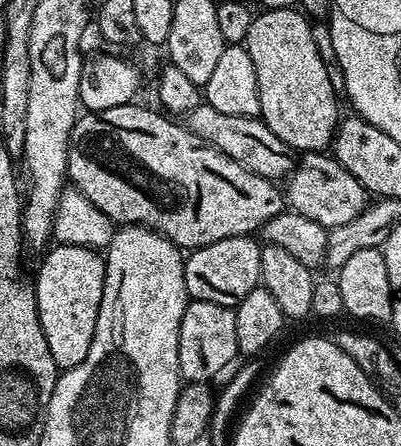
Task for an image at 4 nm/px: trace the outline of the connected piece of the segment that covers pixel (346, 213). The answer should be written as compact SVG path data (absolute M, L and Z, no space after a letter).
M329 153L302 154L296 160L293 172L287 176L283 194L286 204L292 210L299 212L303 217L311 217L311 221L323 225L326 229L355 221L355 217L359 217L359 213L363 213L367 206L367 193L363 189L363 185L359 185L359 181L355 177L351 177L351 173L347 173L347 169L343 169L343 165L339 165L339 161Z

